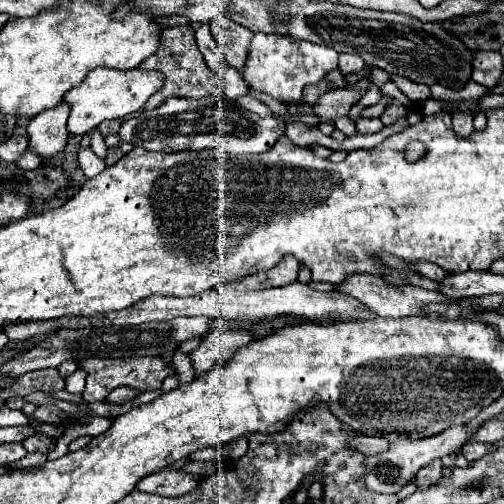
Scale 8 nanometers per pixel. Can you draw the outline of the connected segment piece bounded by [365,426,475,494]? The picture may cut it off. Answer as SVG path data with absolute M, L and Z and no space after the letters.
M453 426L453 428L449 428L437 436L431 436L431 438L393 442L387 452L381 452L377 456L367 458L367 462L365 462L367 488L373 492L381 492L381 494L397 494L397 490L401 490L411 480L411 476L415 476L425 464L429 464L433 458L453 456L455 450L459 450L465 442L469 442L469 438L473 434L475 432L467 430L467 426Z

